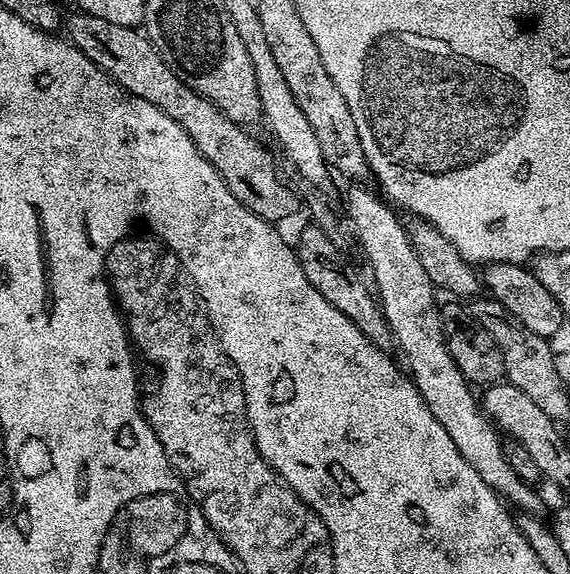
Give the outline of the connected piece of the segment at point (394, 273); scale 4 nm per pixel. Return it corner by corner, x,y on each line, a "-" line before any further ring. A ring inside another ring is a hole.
363,183
348,185
351,186
347,189
347,217
351,220
351,229
371,264
370,280
379,308
389,323
398,352
403,352
407,360
406,372
414,381
421,399
425,399
425,407
429,407
429,411
433,411
433,419
445,427
449,439
453,439
457,451
461,451
461,459
465,459
465,463
469,463
469,467
473,467
473,471
477,471
477,475
481,475
481,479
485,479
488,487
499,494
508,506
516,505
520,514
542,514
540,490
525,483
521,475
509,467
500,434
487,420
476,394
475,397
471,394
472,386
461,375
457,363
453,363
453,355
449,355
443,334
441,305
435,302
437,290
429,275
425,275
425,267
421,267
421,259
417,259
413,243
409,243
404,222
399,222
396,210
389,209

